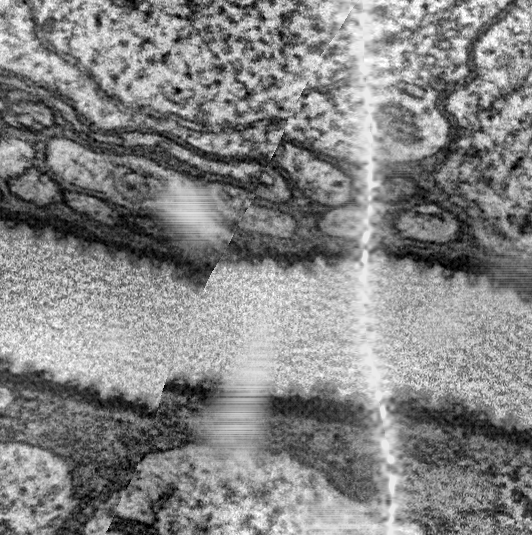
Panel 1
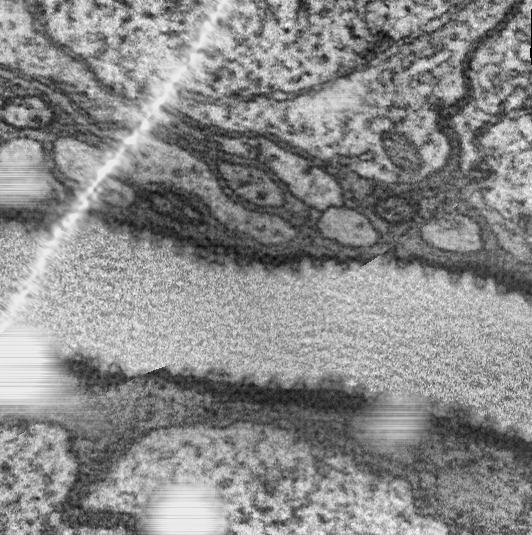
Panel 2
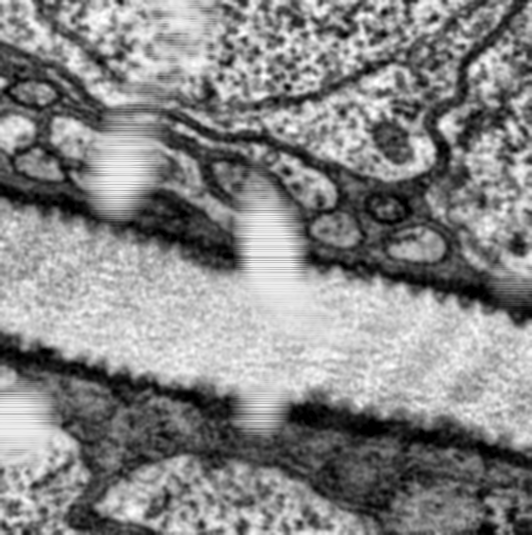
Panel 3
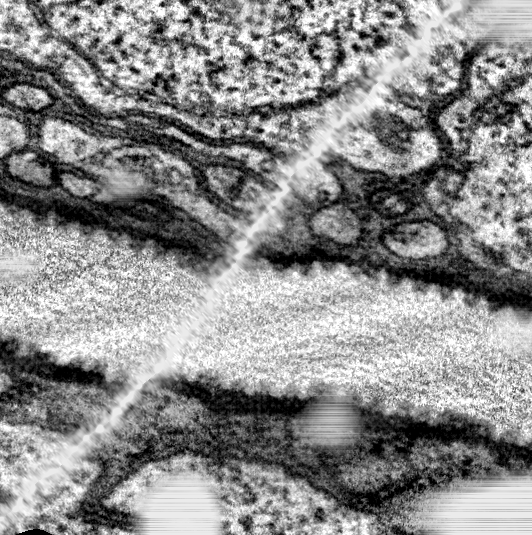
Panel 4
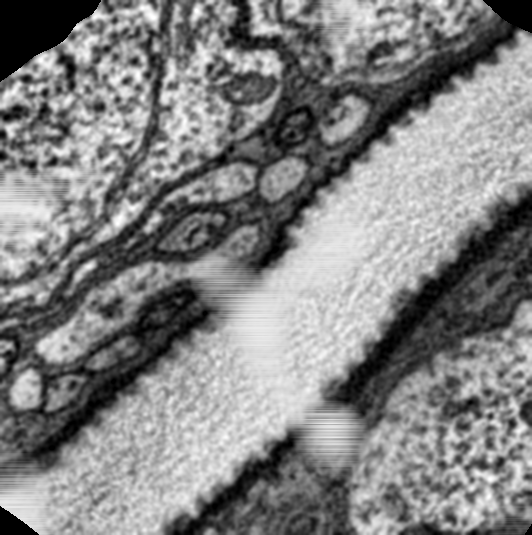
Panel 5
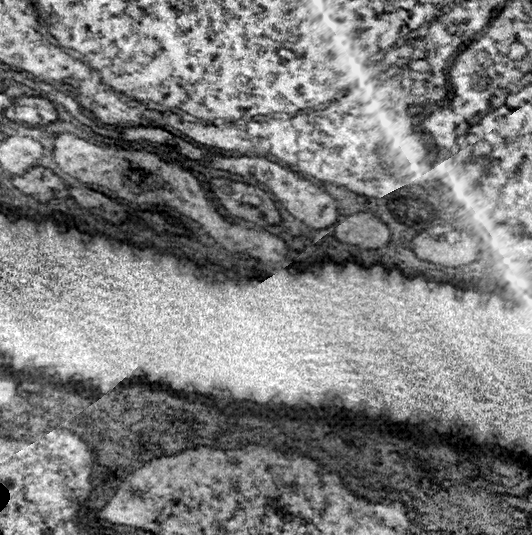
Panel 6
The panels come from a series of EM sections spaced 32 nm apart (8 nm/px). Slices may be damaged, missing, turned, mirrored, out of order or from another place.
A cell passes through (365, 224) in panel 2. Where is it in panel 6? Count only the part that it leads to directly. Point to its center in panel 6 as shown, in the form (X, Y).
(361, 230)

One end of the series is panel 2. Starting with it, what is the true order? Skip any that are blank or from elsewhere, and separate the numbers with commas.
2, 5, 6, 1, 3, 4

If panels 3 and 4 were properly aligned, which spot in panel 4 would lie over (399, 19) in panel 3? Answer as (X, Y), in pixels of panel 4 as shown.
(395, 25)

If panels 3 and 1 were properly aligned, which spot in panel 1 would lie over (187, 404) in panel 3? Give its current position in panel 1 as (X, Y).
(194, 398)

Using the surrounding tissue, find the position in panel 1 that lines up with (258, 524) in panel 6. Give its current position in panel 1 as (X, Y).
(248, 517)

